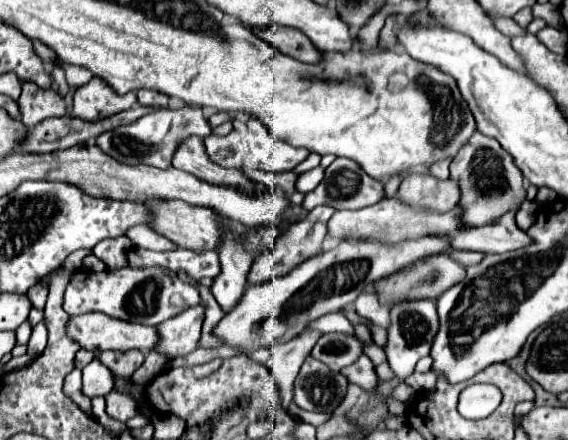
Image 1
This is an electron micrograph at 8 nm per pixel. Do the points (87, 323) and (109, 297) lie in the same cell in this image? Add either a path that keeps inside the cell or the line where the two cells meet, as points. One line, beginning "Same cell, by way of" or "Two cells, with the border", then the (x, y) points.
Two cells, with the border (71, 317), (89, 313), (102, 313), (118, 320), (157, 327)

